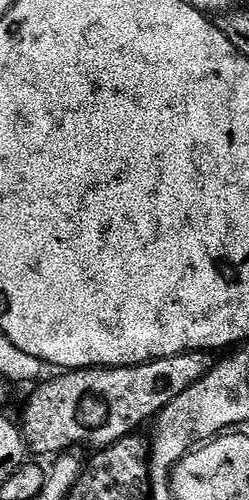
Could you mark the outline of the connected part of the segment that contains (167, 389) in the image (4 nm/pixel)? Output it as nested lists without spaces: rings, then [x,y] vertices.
[[[191,350],[188,354],[179,354],[178,356],[170,356],[169,358],[159,358],[153,362],[143,362],[140,366],[117,366],[115,368],[93,368],[90,370],[69,370],[67,372],[57,373],[57,378],[41,381],[35,387],[36,390],[28,398],[28,403],[24,406],[24,422],[22,421],[22,433],[27,449],[32,450],[36,454],[52,454],[51,456],[59,456],[65,452],[71,451],[73,448],[80,448],[83,442],[89,442],[92,448],[103,448],[114,444],[118,440],[122,440],[128,434],[137,433],[141,429],[143,422],[151,423],[153,419],[159,415],[160,411],[165,410],[171,402],[178,400],[178,396],[182,396],[182,392],[186,392],[186,388],[190,388],[194,384],[198,384],[198,380],[202,380],[202,376],[206,376],[206,372],[210,372],[218,361],[215,353],[206,350]]]

